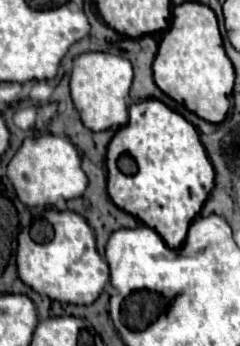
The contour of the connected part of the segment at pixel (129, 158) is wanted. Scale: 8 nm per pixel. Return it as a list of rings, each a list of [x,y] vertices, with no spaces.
[[[154,98],[142,100],[132,104],[128,112],[128,124],[118,128],[106,152],[108,194],[118,208],[136,216],[146,226],[154,228],[170,248],[180,248],[180,244],[184,244],[186,228],[200,212],[208,194],[214,188],[214,168],[200,144],[196,128],[184,116],[170,110],[164,102]]]

